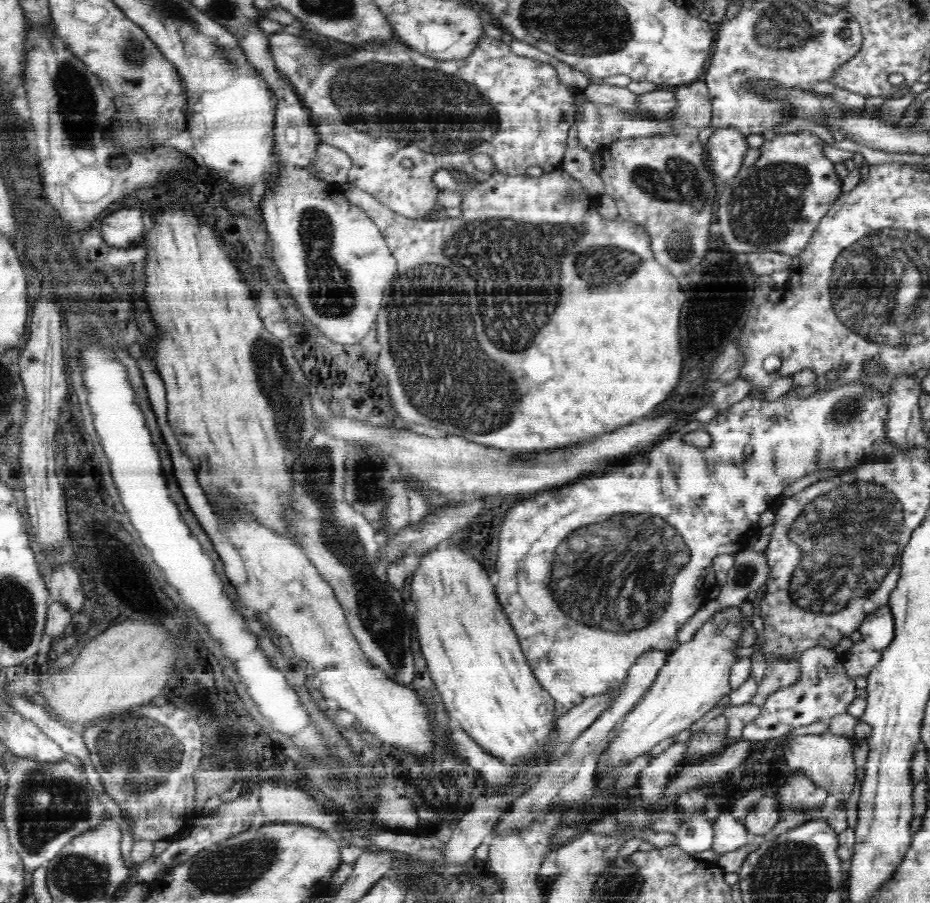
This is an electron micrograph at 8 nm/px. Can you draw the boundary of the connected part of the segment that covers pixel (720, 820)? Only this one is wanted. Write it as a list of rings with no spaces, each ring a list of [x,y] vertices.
[[[714,814],[711,816],[712,829],[714,829],[714,842],[712,850],[716,853],[726,853],[738,850],[748,844],[748,829],[732,814]]]

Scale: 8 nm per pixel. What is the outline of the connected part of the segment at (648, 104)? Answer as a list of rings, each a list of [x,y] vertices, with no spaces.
[[[660,88],[654,92],[638,95],[635,114],[639,119],[649,123],[655,120],[668,120],[674,116],[678,106],[674,88]]]

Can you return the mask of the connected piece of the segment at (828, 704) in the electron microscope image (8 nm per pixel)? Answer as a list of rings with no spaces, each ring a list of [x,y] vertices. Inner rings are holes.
[[[817,646],[802,651],[798,659],[800,680],[769,694],[758,717],[744,726],[743,739],[760,742],[778,740],[780,736],[784,736],[785,740],[794,728],[808,726],[818,720],[828,722],[834,716],[847,712],[848,706],[856,698],[857,688],[854,680],[848,678],[844,664],[838,660],[838,654],[833,649]]]

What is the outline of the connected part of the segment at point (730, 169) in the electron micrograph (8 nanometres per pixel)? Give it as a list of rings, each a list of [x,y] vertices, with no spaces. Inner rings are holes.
[[[736,128],[715,129],[708,139],[708,163],[716,173],[716,180],[727,184],[732,177],[741,175],[742,161],[748,150],[746,135]]]

